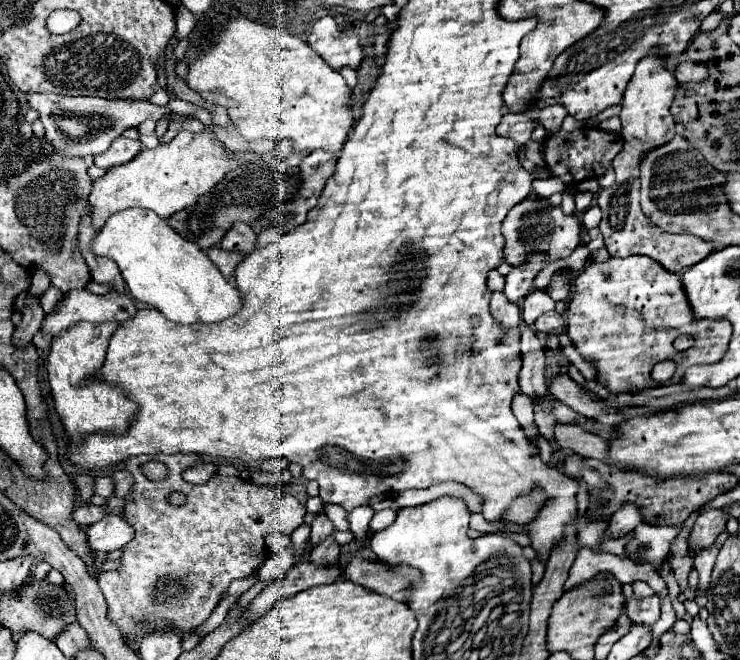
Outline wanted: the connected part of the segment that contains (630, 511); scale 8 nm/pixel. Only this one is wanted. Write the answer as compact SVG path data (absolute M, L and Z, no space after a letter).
M625 504L609 520L607 538L621 538L621 536L633 532L635 526L641 522L643 522L643 516L641 516L639 508L635 504Z

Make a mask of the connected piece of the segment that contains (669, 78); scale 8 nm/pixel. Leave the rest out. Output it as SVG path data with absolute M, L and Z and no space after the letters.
M653 54L653 56L643 58L637 64L635 76L627 84L625 96L621 102L623 110L621 110L619 118L623 124L623 128L621 128L623 150L613 160L617 178L615 178L613 186L609 186L597 194L597 206L603 210L601 234L605 238L605 248L609 250L611 256L625 258L625 256L633 256L633 254L643 254L643 256L649 256L655 262L659 262L665 270L681 274L689 266L707 258L715 250L715 246L693 234L679 236L679 234L669 234L669 232L661 230L643 214L643 210L639 206L639 190L641 190L639 162L643 160L643 154L647 154L647 150L655 150L655 148L667 144L677 134L675 120L669 112L677 86L679 84L675 80L675 76L669 70L665 70L663 58L657 58Z

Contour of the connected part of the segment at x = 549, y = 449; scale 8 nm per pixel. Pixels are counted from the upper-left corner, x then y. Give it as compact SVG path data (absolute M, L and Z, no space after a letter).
M537 436L537 446L541 450L541 460L549 466L551 464L551 456L553 456L553 446L543 436Z

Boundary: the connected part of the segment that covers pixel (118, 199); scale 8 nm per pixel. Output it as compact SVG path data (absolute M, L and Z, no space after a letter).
M215 126L205 128L199 134L181 130L169 144L161 144L153 150L141 150L131 162L109 168L107 174L93 182L89 194L91 202L91 226L99 232L107 218L115 212L127 208L149 208L161 218L169 218L175 212L193 206L199 196L207 194L229 170L241 166L243 162L231 158L231 152L215 138Z

